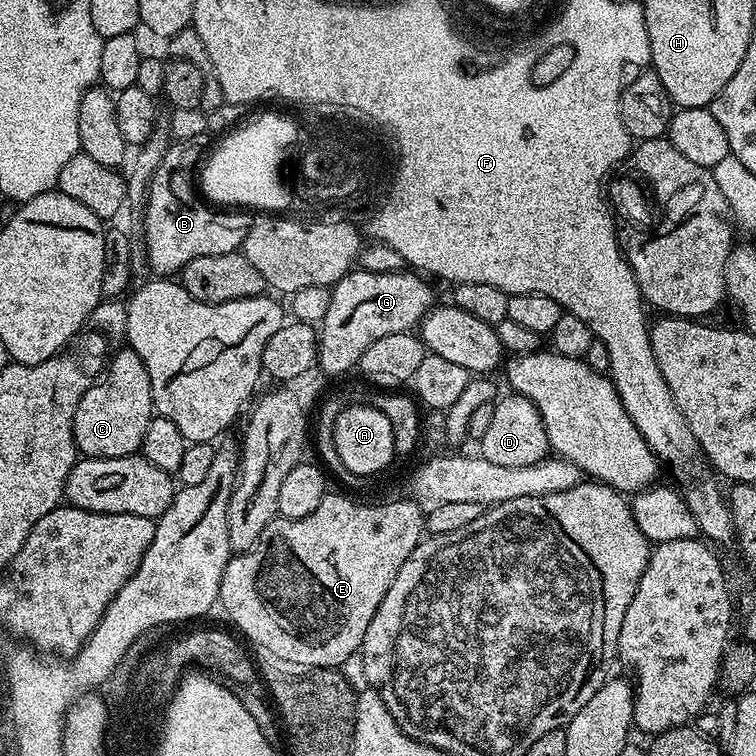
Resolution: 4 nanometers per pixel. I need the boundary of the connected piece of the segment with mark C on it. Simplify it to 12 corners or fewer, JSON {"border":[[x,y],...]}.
{"border":[[121,347],[78,402],[85,457],[135,456],[153,415],[150,374]]}

